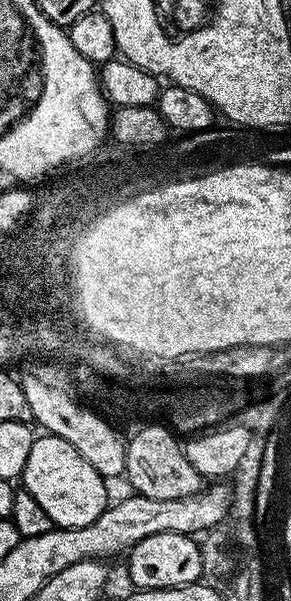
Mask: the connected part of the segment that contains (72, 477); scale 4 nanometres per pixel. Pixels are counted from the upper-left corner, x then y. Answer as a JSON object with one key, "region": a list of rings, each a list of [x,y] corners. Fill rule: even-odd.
{"region":[[[40,434],[35,437],[29,457],[26,459],[22,482],[24,482],[23,491],[34,497],[38,506],[42,506],[42,510],[46,510],[46,514],[50,514],[53,525],[58,528],[90,526],[90,522],[94,522],[100,517],[110,503],[108,488],[104,485],[107,484],[105,477],[100,476],[98,470],[94,470],[94,466],[90,466],[90,462],[86,462],[86,458],[82,458],[82,454],[78,454],[78,450],[74,450],[74,446],[70,446],[70,442],[51,434]]]}

